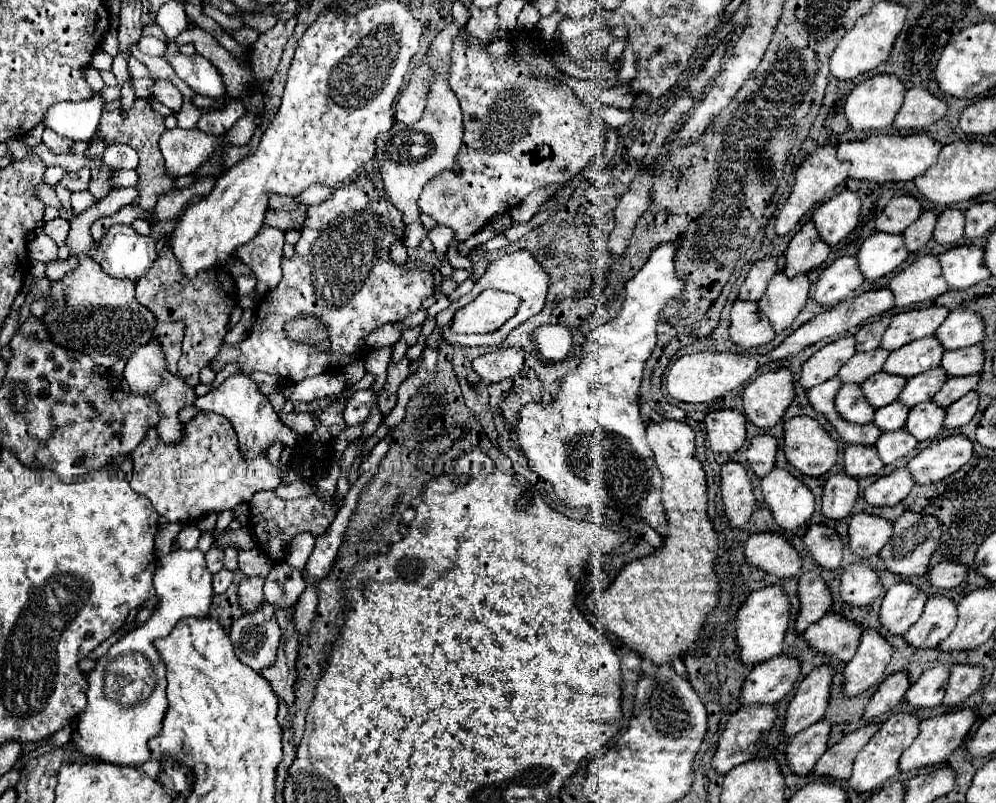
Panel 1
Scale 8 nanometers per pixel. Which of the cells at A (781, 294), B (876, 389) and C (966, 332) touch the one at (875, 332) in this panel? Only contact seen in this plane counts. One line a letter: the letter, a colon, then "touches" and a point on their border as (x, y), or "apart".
A: apart
B: apart
C: apart

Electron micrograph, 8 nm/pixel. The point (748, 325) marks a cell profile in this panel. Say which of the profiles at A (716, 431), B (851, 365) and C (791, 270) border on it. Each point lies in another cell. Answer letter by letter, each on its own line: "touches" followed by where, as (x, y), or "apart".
A: apart
B: apart
C: apart

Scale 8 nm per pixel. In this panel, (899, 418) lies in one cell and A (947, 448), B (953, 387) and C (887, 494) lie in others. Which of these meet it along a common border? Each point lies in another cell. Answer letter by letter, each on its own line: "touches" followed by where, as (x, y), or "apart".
A: apart
B: apart
C: apart

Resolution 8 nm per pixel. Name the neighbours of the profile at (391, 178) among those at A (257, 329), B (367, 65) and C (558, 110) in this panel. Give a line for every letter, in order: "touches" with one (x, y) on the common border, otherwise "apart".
A: touches (395, 208)
B: touches (378, 134)
C: touches (462, 125)

